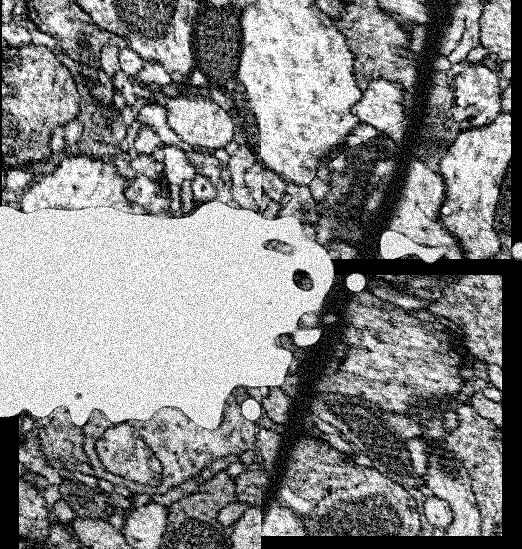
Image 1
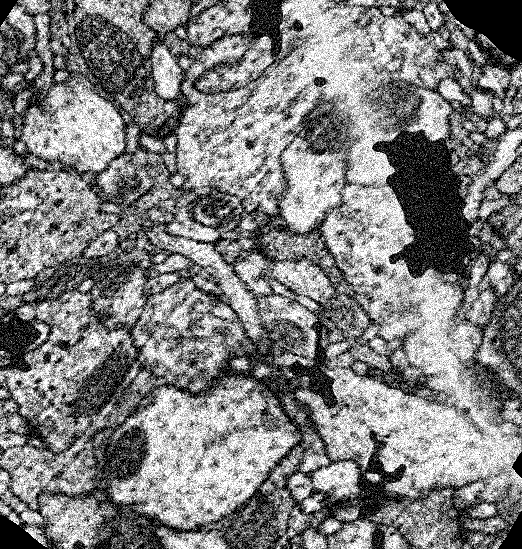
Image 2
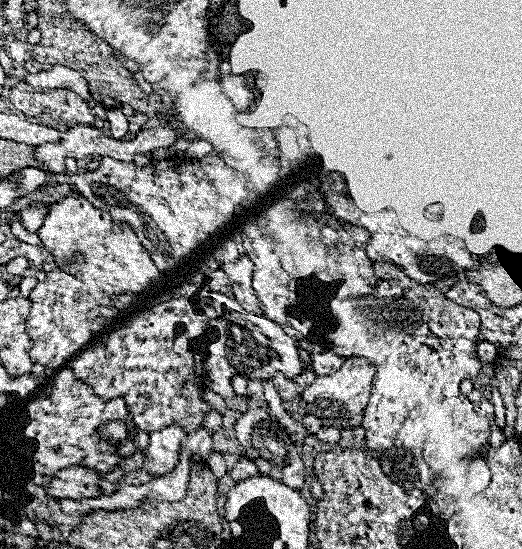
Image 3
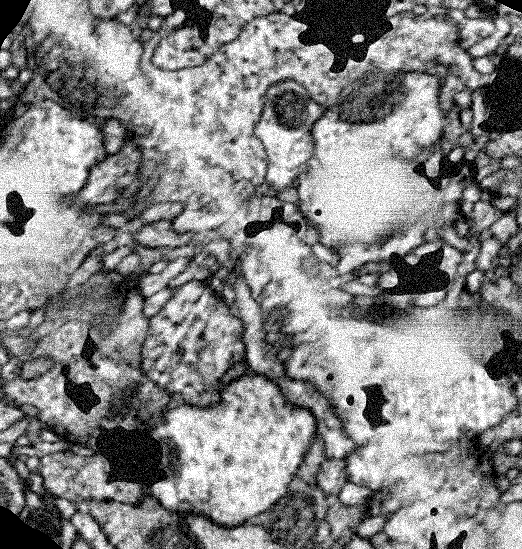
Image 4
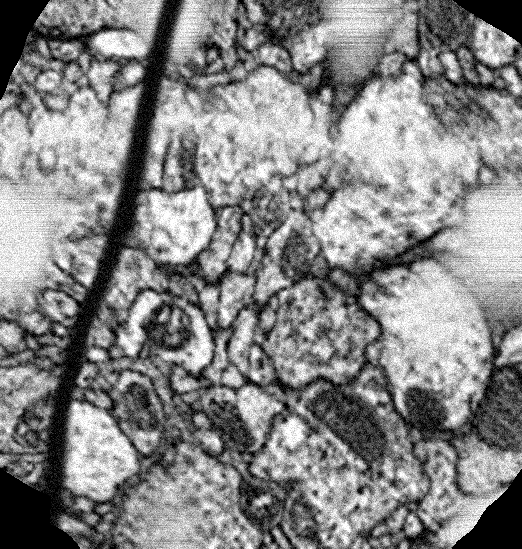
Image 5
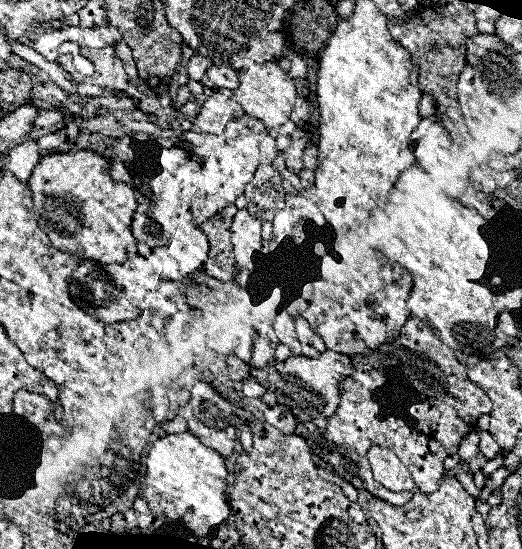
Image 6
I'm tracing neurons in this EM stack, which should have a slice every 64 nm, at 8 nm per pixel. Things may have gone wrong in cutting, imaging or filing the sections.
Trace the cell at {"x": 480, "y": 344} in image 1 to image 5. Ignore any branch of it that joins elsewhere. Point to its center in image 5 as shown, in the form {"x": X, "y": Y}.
{"x": 445, "y": 502}

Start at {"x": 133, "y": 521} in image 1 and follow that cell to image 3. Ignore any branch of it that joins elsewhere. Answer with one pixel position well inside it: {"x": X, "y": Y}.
{"x": 162, "y": 456}

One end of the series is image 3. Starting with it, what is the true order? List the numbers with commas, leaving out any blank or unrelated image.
3, 5, 6, 2, 4, 1

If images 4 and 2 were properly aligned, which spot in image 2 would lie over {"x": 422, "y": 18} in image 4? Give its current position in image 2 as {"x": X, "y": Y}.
{"x": 446, "y": 47}

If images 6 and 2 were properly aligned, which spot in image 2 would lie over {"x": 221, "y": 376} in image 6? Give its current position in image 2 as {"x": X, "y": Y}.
{"x": 160, "y": 207}

